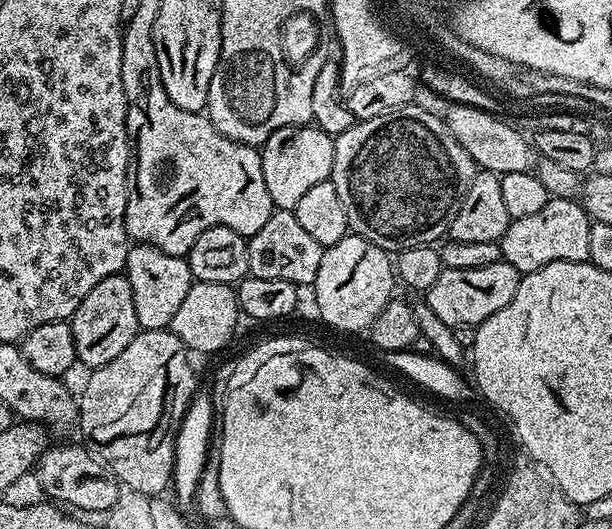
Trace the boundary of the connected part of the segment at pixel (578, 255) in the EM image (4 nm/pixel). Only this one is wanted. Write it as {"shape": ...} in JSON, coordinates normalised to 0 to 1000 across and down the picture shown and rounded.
{"shape":[[[899,374],[887,397],[863,412],[833,416],[828,435],[817,450],[819,490],[827,491],[848,516],[873,514],[900,495],[961,493],[959,480],[966,418],[954,391],[943,378],[905,378]]]}

